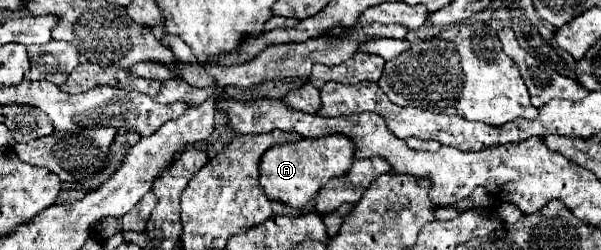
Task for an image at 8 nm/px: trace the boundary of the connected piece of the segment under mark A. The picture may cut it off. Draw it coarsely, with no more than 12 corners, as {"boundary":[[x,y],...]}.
{"boundary":[[342,134],[274,146],[260,160],[270,200],[304,208],[354,162]]}

